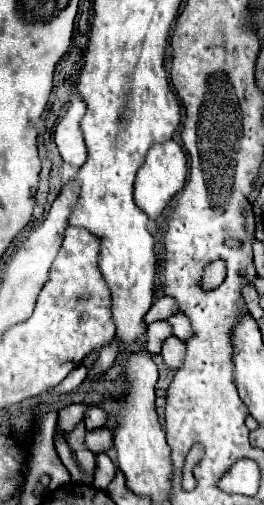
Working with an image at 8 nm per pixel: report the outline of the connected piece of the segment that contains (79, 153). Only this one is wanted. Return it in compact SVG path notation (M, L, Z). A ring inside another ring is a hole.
M77 96L77 100L71 102L65 118L55 128L55 144L59 148L61 158L77 168L83 166L83 162L87 160L87 148L85 148L83 134L79 128L83 114L85 114L85 104Z

